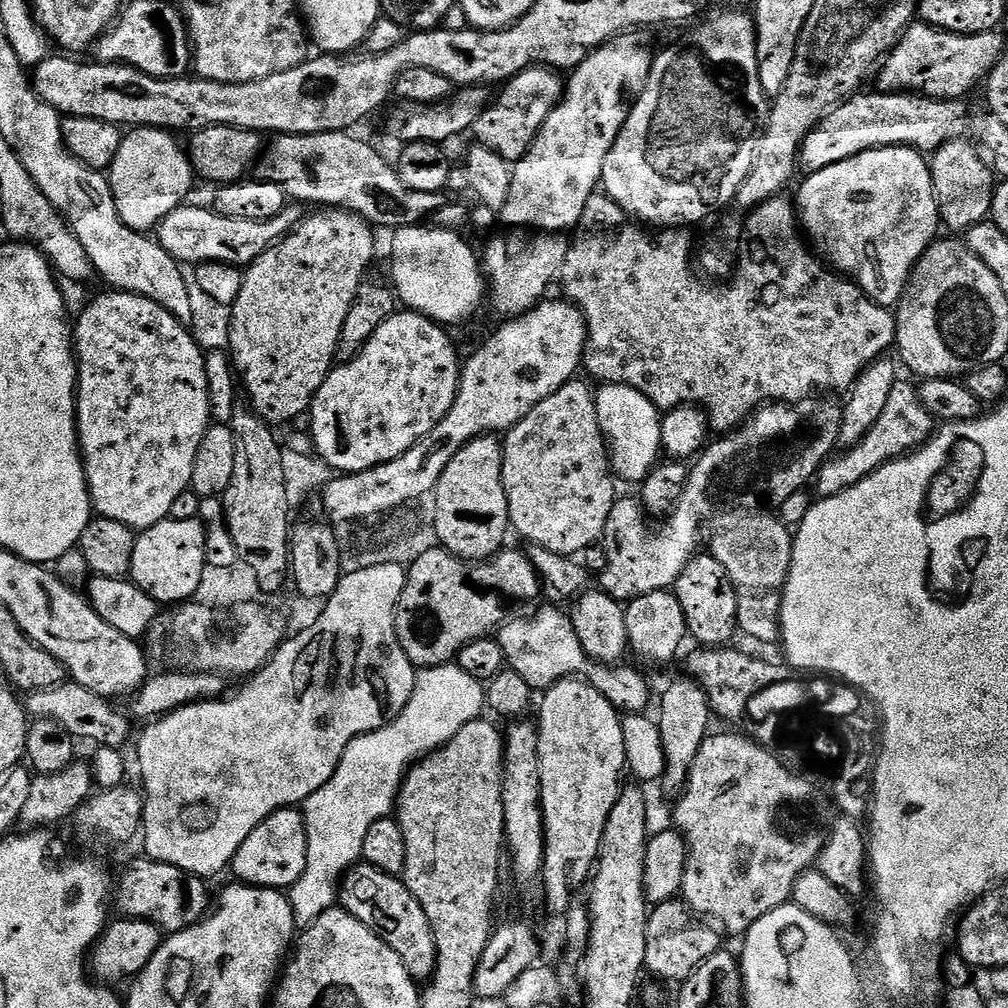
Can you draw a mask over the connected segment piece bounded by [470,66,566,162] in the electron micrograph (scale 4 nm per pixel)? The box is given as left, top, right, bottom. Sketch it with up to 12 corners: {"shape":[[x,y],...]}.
{"shape":[[517,72],[471,128],[523,160],[563,96],[561,73]]}

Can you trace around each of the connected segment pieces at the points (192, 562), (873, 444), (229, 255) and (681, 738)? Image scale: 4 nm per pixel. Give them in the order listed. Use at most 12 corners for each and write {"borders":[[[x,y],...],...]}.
{"borders":[[[171,518],[139,533],[136,587],[163,604],[193,599],[206,528]],[[896,379],[864,440],[821,465],[823,498],[933,439],[917,385]],[[174,209],[158,242],[184,266],[247,266],[295,232],[269,220]],[[691,678],[660,700],[664,792],[684,795],[708,723],[708,695]]]}

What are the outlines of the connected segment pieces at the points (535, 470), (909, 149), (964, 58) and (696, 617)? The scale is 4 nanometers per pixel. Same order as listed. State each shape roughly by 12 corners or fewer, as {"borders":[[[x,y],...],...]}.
{"borders":[[[593,389],[544,400],[554,468],[512,460],[508,518],[554,555],[599,541],[618,493]],[[925,153],[805,175],[798,219],[869,298],[899,305],[941,227]],[[914,22],[879,65],[884,94],[961,99],[1004,55],[999,31]],[[711,554],[693,555],[674,595],[697,645],[737,634],[738,589]]]}

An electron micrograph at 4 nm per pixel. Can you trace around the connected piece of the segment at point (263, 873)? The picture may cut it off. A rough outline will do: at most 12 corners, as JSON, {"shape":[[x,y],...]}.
{"shape":[[295,807],[266,818],[234,861],[249,886],[288,890],[306,870]]}

